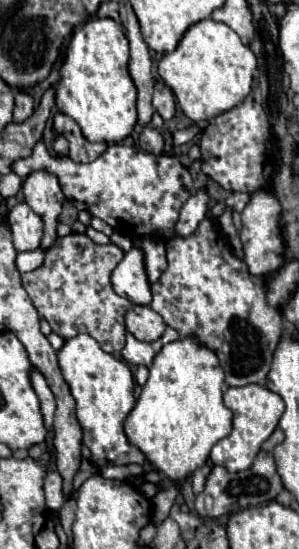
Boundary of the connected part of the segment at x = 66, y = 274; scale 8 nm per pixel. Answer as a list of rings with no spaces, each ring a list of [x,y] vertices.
[[[74,232],[56,240],[56,248],[46,252],[42,268],[22,274],[22,286],[34,302],[40,318],[48,320],[60,338],[70,340],[80,332],[86,332],[104,352],[114,354],[124,348],[124,316],[132,308],[132,302],[120,298],[110,284],[110,274],[122,256],[124,252],[118,246],[100,246],[86,234]]]

